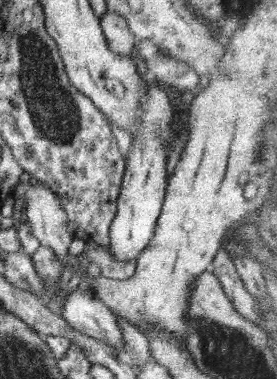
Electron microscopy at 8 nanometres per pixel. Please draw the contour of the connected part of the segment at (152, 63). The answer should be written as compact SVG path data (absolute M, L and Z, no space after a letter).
M137 40L134 45L138 54L147 64L149 75L158 82L180 91L196 91L203 84L203 78L192 65L160 55L159 48L149 40Z

